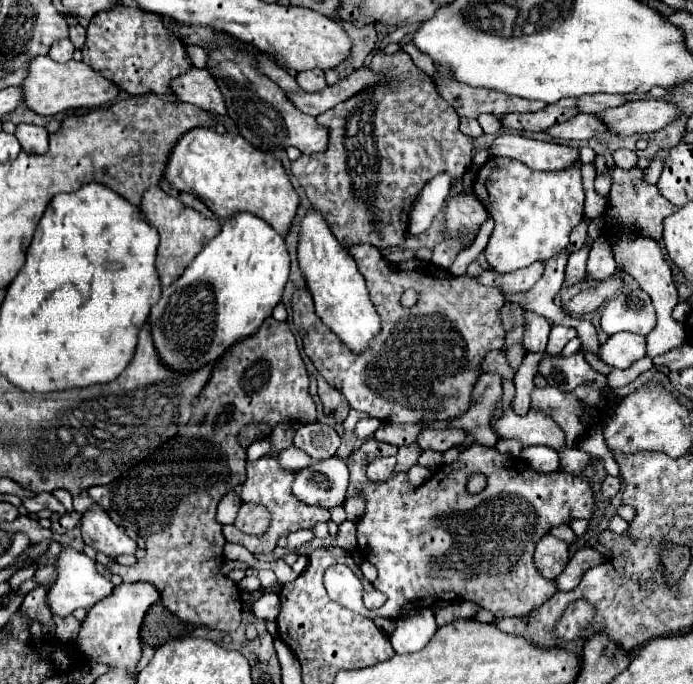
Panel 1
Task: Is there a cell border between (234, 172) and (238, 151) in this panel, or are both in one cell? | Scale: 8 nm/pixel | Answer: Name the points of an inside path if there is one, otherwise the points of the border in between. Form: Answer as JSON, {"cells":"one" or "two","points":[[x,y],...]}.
{"cells":"one","points":[[234,167]]}

